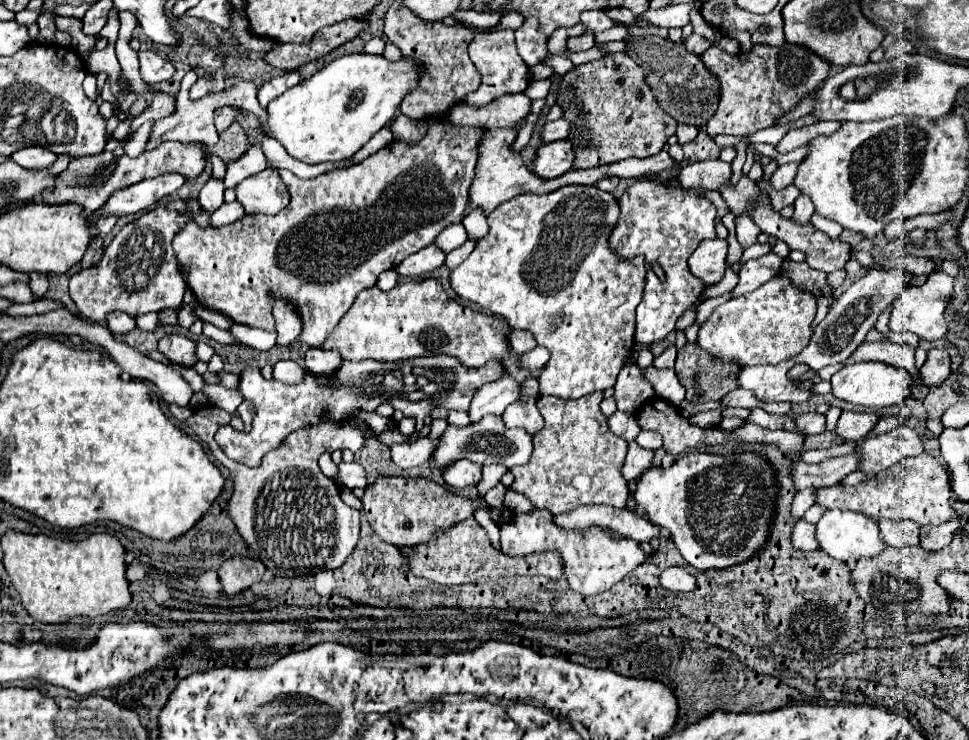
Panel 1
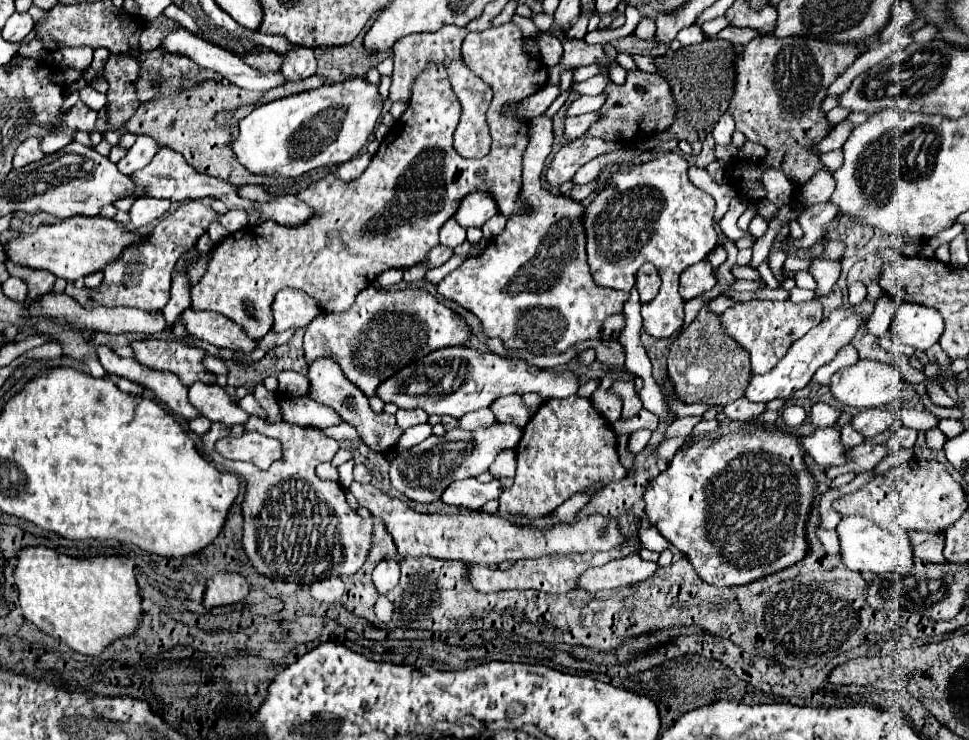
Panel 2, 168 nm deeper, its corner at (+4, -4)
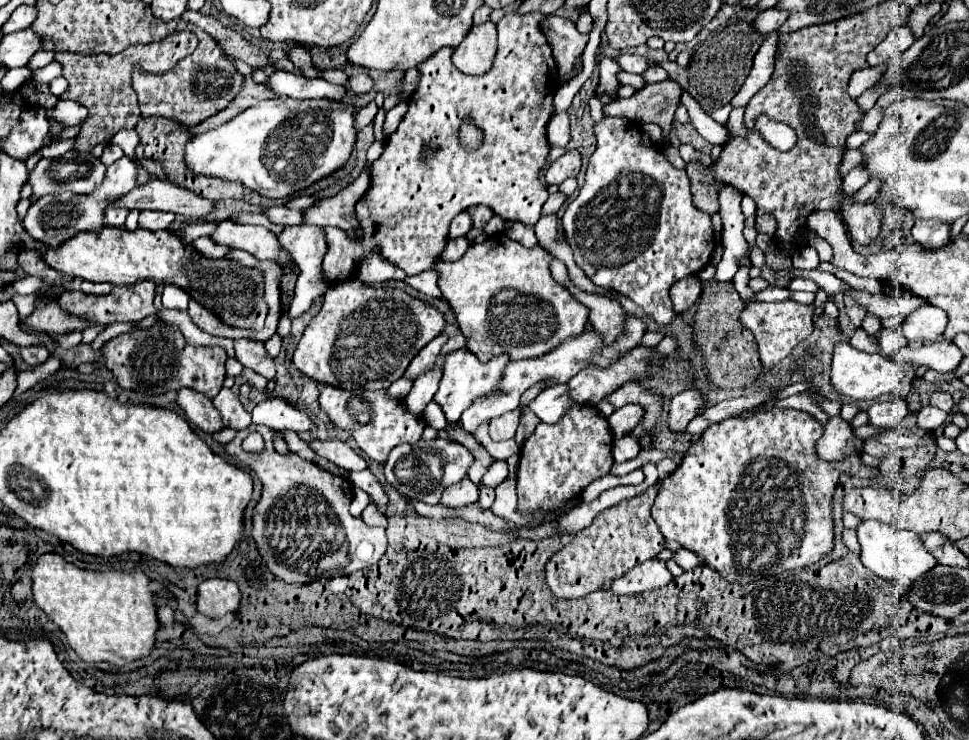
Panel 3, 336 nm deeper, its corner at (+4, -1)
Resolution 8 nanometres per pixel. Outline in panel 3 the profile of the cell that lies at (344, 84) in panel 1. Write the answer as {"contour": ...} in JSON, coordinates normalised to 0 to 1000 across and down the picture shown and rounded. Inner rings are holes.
{"contour":[[[280,134],[271,136],[265,145],[257,145],[255,150],[247,153],[238,164],[214,174],[205,182],[199,182],[191,196],[191,223],[199,236],[224,239],[230,245],[249,247],[255,255],[267,261],[276,269],[294,269],[307,258],[321,253],[323,247],[340,239],[348,228],[356,226],[362,204],[366,199],[366,147],[352,136],[307,136],[307,134]]]}

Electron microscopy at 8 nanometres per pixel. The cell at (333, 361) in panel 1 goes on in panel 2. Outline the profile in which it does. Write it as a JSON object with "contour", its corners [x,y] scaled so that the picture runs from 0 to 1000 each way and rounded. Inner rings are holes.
{"contour":[[[331,484],[331,486],[325,486],[319,492],[319,503],[317,503],[317,511],[321,516],[321,524],[319,524],[319,535],[325,541],[325,543],[331,543],[344,554],[348,554],[354,565],[354,570],[362,573],[368,578],[368,584],[373,586],[375,597],[385,605],[385,608],[404,608],[410,603],[410,595],[412,589],[416,586],[410,573],[408,573],[408,562],[404,559],[387,559],[383,557],[383,549],[379,543],[379,535],[360,514],[356,514],[356,505],[352,503],[350,492],[344,489],[344,484]]]}

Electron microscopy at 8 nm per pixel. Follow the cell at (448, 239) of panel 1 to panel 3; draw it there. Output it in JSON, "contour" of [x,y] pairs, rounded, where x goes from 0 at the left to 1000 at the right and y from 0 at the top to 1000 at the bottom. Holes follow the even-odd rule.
{"contour":[[[480,285],[480,288],[474,288],[474,291],[465,299],[463,320],[465,320],[465,323],[470,323],[470,320],[478,320],[478,318],[482,318],[482,315],[486,312],[486,304],[488,304],[486,291],[484,291],[482,285]]]}

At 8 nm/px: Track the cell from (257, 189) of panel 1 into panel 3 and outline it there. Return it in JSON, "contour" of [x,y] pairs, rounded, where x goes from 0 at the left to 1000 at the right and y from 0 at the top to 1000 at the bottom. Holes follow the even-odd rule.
{"contour":[[[375,231],[368,245],[364,245],[360,253],[356,253],[350,264],[342,269],[333,269],[329,277],[315,282],[315,301],[317,304],[329,304],[329,307],[350,307],[352,312],[360,315],[360,320],[368,323],[373,320],[370,299],[364,288],[366,274],[377,264],[381,253],[381,236]]]}

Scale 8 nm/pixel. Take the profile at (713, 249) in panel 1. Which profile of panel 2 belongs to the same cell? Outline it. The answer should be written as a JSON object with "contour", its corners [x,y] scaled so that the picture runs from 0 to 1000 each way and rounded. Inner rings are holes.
{"contour":[[[723,351],[711,362],[707,362],[707,368],[703,370],[703,384],[701,384],[701,395],[705,400],[705,405],[713,405],[719,403],[723,397],[728,397],[730,392],[734,392],[740,384],[736,359],[732,357],[732,351]]]}

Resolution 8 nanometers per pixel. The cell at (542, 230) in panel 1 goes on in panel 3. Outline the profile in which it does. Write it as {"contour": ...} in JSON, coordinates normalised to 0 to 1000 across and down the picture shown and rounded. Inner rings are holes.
{"contour":[[[509,318],[498,328],[486,331],[486,339],[474,353],[451,353],[451,358],[447,358],[447,366],[453,372],[453,391],[465,418],[470,418],[474,447],[482,458],[480,472],[490,477],[494,488],[507,488],[517,477],[523,477],[525,485],[558,482],[571,474],[579,461],[604,445],[608,418],[569,374],[567,353],[569,345],[556,331],[544,336],[523,318]]]}

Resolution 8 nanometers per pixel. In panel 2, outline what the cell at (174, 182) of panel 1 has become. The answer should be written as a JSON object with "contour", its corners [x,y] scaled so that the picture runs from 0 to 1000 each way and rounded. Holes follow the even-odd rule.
{"contour":[[[148,265],[146,270],[139,270],[139,276],[133,284],[135,303],[137,303],[137,308],[146,308],[152,300],[170,289],[174,281],[176,281],[176,270],[162,270],[156,265]]]}

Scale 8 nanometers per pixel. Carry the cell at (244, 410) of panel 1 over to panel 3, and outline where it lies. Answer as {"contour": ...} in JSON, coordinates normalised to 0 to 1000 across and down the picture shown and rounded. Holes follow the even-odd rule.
{"contour":[[[259,574],[245,585],[245,591],[230,601],[230,607],[249,628],[265,639],[271,653],[269,677],[261,693],[261,728],[267,739],[278,772],[294,788],[321,788],[329,782],[342,782],[348,777],[360,777],[389,761],[397,742],[397,715],[379,712],[375,701],[360,693],[364,674],[364,658],[356,645],[342,642],[329,634],[325,626],[311,620],[309,615],[288,615],[282,607],[282,582],[273,574]],[[258,585],[269,585],[273,607],[269,612],[255,612],[249,607],[249,596]]]}

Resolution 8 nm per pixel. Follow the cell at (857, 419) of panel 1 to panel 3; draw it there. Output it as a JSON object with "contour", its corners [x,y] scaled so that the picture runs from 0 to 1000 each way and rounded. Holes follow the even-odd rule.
{"contour":[[[917,536],[915,542],[903,542],[895,558],[899,574],[924,580],[938,561],[938,545],[934,536]]]}

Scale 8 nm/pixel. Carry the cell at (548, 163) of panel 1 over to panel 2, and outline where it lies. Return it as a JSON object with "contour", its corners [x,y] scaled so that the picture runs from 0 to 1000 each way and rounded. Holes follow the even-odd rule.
{"contour":[[[600,184],[595,189],[591,189],[589,195],[583,195],[569,216],[562,241],[567,251],[579,251],[585,243],[591,243],[593,232],[606,222],[608,216],[616,214],[618,208],[624,205],[633,205],[639,203],[641,197],[637,197],[635,192],[624,192],[620,186],[610,186],[610,184]]]}

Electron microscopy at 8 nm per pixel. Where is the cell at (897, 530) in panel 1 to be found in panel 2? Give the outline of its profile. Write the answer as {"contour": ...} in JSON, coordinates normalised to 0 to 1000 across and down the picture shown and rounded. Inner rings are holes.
{"contour":[[[942,716],[938,719],[938,730],[942,735],[942,746],[946,754],[950,757],[959,757],[959,759],[973,759],[973,732],[975,724],[973,722],[961,722],[961,719],[948,719]]]}

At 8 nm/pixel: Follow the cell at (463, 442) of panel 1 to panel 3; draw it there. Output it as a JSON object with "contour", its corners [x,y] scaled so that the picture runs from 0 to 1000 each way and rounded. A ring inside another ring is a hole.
{"contour":[[[449,593],[449,596],[430,596],[430,599],[418,599],[410,601],[399,626],[397,626],[397,645],[399,650],[418,672],[428,672],[437,680],[451,682],[455,672],[455,655],[463,658],[478,645],[482,645],[482,634],[488,626],[488,615],[474,599],[470,596],[459,596],[459,593]]]}

